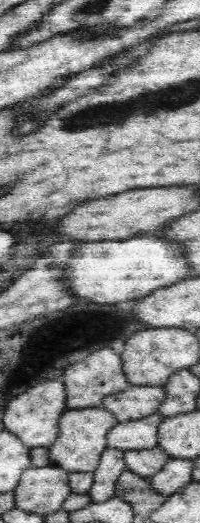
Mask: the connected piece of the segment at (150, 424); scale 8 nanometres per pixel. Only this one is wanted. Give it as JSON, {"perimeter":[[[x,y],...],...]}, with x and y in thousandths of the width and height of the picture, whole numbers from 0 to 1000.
{"perimeter":[[[800,790],[595,807],[530,828],[530,847],[550,857],[605,860],[760,859],[790,853],[790,816],[820,795]]]}

